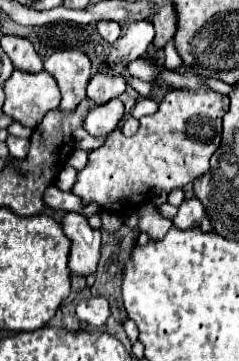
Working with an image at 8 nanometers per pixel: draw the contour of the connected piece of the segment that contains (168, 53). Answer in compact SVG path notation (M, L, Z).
M169 42L163 50L165 50L165 66L175 68L175 66L181 66L181 64L183 64L183 60L179 58L179 54L177 54L177 50L175 50L175 44L173 44L173 42Z

